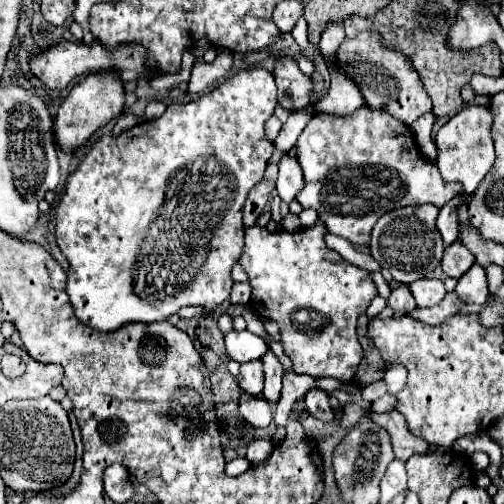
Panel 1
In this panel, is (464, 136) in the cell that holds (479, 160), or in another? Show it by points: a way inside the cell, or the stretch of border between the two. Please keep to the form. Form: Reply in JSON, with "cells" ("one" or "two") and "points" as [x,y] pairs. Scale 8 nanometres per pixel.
{"cells":"one","points":[[464,152]]}

